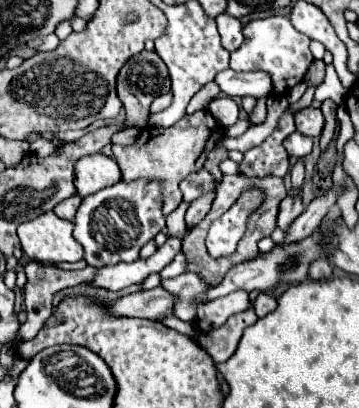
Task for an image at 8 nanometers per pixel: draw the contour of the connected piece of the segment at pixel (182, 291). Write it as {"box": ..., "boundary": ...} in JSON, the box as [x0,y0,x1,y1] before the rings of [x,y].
{"box":[161,273,209,321],"boundary":[[[181,273],[175,279],[161,279],[161,287],[165,287],[165,291],[169,291],[171,295],[177,295],[177,307],[173,307],[173,313],[181,321],[191,321],[195,317],[195,295],[209,289],[209,285],[205,285],[193,273]]]}

